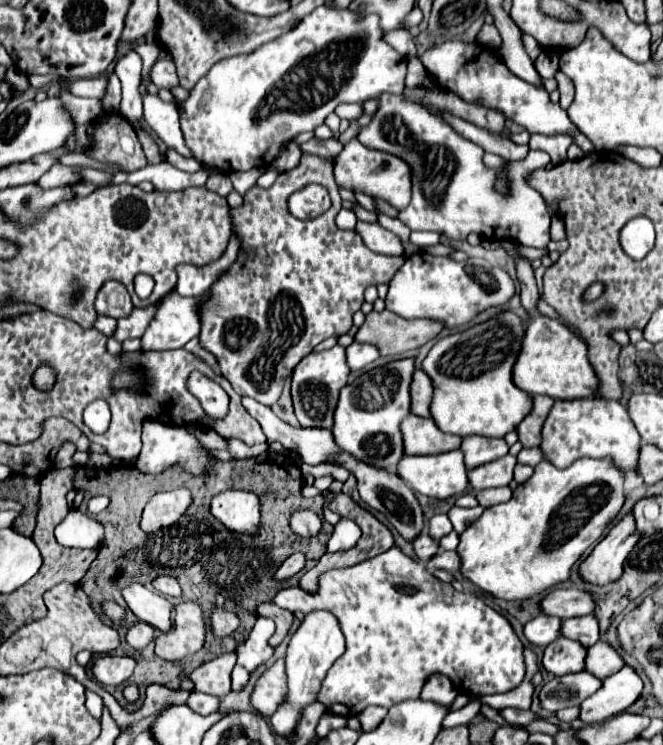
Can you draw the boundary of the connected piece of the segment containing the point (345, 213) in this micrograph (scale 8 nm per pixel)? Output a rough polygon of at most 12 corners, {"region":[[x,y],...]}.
{"region":[[340,209],[336,225],[340,229],[354,229],[356,215]]}

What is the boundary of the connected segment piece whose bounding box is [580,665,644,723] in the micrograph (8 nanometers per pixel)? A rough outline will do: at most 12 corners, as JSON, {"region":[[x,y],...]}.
{"region":[[632,667],[610,675],[580,707],[584,723],[624,713],[644,683]]}

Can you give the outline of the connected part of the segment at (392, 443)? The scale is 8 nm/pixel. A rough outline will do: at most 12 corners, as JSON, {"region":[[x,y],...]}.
{"region":[[414,359],[340,391],[332,433],[366,465],[396,469]]}

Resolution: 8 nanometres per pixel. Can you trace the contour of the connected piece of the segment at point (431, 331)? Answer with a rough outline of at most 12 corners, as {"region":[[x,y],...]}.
{"region":[[372,311],[354,335],[380,355],[418,349],[442,321]]}

